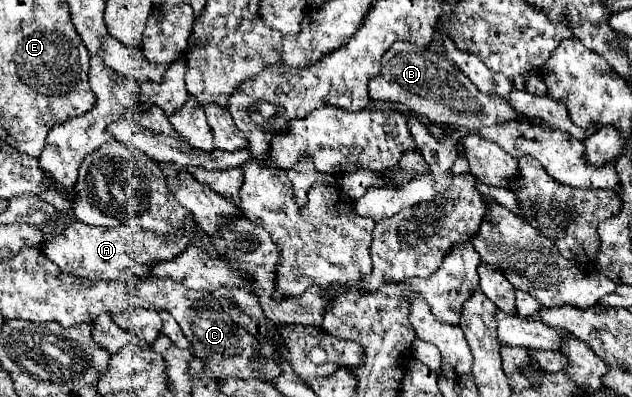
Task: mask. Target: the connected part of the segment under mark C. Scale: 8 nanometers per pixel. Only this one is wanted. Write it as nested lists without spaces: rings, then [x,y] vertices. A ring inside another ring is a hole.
[[[135,264],[131,270],[127,268],[119,280],[131,286],[131,304],[147,310],[167,310],[179,324],[185,338],[191,342],[191,352],[195,358],[201,358],[205,362],[205,368],[211,370],[217,378],[263,378],[263,380],[275,380],[281,374],[281,368],[275,362],[265,362],[259,372],[253,372],[253,358],[257,358],[259,342],[253,338],[247,330],[237,326],[231,316],[225,312],[221,302],[213,298],[209,292],[199,292],[185,288],[183,284],[177,284],[173,280],[149,280],[153,272],[153,264]]]

